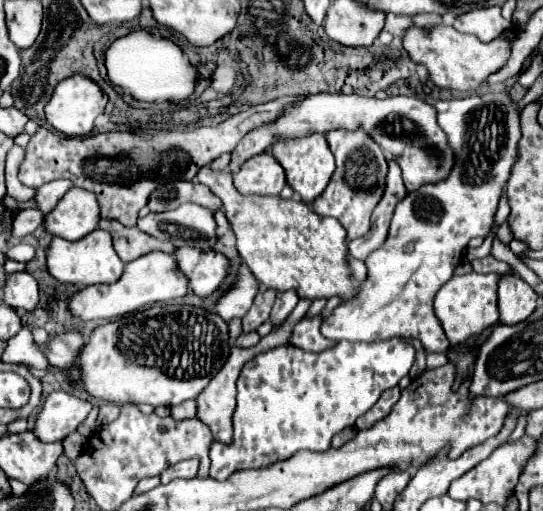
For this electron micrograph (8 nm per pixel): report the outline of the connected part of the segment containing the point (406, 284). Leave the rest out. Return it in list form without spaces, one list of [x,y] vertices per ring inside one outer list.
[[[486,93],[470,95],[466,99],[434,101],[434,107],[438,111],[438,123],[448,135],[448,145],[456,151],[456,167],[452,167],[452,175],[448,175],[448,179],[440,183],[426,183],[420,191],[408,193],[406,199],[396,205],[384,247],[372,251],[368,261],[364,261],[368,279],[360,283],[360,295],[356,295],[356,299],[348,299],[348,303],[340,303],[332,315],[324,319],[322,335],[328,339],[380,341],[390,337],[414,337],[424,345],[426,353],[444,353],[450,347],[440,321],[434,315],[432,299],[436,291],[454,275],[468,241],[476,235],[484,237],[490,231],[492,215],[498,209],[498,201],[506,189],[508,175],[512,173],[512,165],[518,155],[520,109],[512,101],[510,93]]]

